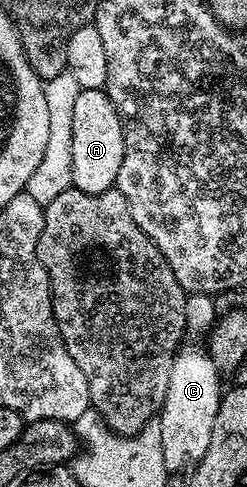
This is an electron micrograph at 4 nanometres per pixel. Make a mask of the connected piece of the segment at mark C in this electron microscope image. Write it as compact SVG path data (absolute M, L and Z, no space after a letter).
M183 344L176 350L173 368L169 368L169 388L165 392L163 409L157 415L167 471L186 471L194 467L201 456L205 456L205 448L209 448L209 439L213 436L213 420L217 420L219 411L219 378L221 372L216 369L210 354L202 345Z

